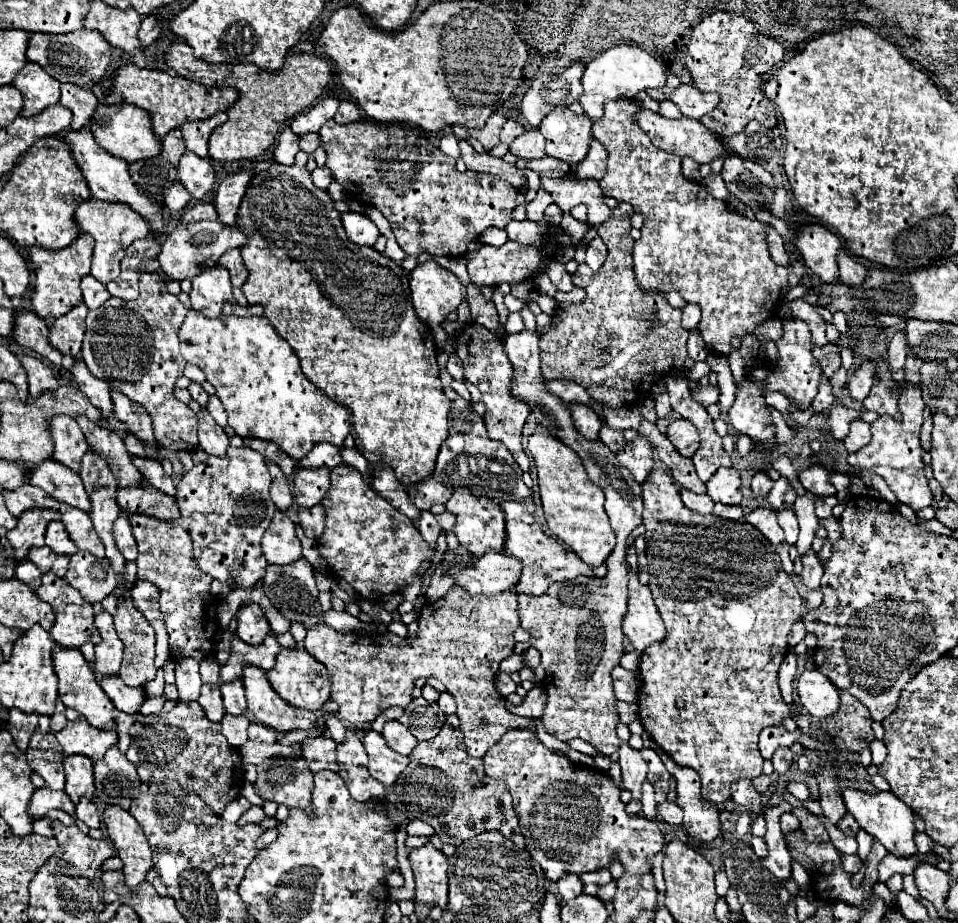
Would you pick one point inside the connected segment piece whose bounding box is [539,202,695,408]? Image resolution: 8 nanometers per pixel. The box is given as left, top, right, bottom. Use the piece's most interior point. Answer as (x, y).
(619, 341)

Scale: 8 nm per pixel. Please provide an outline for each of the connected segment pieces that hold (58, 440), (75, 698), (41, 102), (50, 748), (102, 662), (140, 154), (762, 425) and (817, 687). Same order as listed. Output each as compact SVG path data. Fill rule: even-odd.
M53 416L49 420L49 434L53 438L55 450L53 450L53 458L65 466L69 466L71 470L79 472L81 466L81 458L83 454L89 450L87 440L83 436L83 430L77 426L75 418L71 416Z
M55 646L53 652L53 666L55 672L59 676L59 698L67 708L75 708L81 716L87 718L89 724L93 724L95 728L101 730L109 730L115 724L113 712L115 706L113 702L109 702L107 694L101 690L97 676L93 674L89 662L83 658L83 654L77 648L63 648L63 646Z
M27 62L15 76L13 86L23 94L25 106L21 110L21 116L39 114L45 106L59 102L59 82L45 74L41 66L35 62Z
M35 732L25 754L33 772L43 776L49 788L53 790L65 788L65 772L63 772L65 754L61 746L57 746L53 732L47 732L47 734Z
M105 610L95 614L95 626L101 634L101 642L95 646L95 672L101 676L117 674L123 660L123 642L115 632L113 616Z
M99 104L93 118L91 118L91 132L95 142L107 150L109 154L123 158L127 162L137 162L137 160L147 160L153 158L161 152L161 142L151 130L149 114L133 104Z
M749 380L737 388L737 398L727 416L729 424L737 432L747 434L755 442L769 442L775 438L775 426L771 426L765 398L761 390Z
M805 670L797 678L799 702L815 718L827 718L839 708L839 690L819 670Z

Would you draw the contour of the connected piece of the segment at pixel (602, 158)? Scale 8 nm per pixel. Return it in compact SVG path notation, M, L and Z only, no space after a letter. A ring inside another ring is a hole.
M593 140L585 162L577 164L575 174L565 174L563 178L595 178L595 180L601 180L605 174L605 168L607 168L607 150L601 142Z

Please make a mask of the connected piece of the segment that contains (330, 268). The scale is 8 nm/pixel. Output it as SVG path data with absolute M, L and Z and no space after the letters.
M299 150L295 164L291 164L291 166L273 162L265 170L255 172L249 186L247 186L247 192L241 200L239 214L237 214L237 228L247 236L247 244L241 246L241 256L243 256L243 262L249 270L249 278L243 284L243 294L245 294L249 304L261 304L265 308L265 318L273 324L277 334L291 344L291 348L299 356L303 374L319 390L323 390L331 400L341 402L343 406L347 406L351 410L353 428L355 428L355 434L359 438L357 450L361 450L361 454L369 460L369 464L375 466L377 462L385 462L387 466L391 466L395 470L399 482L403 482L403 484L413 484L413 482L425 480L433 472L435 458L437 458L441 442L447 438L447 414L449 414L449 406L451 406L451 400L445 396L441 380L439 380L439 368L435 362L437 360L437 348L435 348L433 332L415 314L415 308L411 302L407 272L397 262L393 262L385 254L377 252L373 246L359 246L347 238L347 232L345 232L343 222L341 222L341 212L335 210L335 204L333 204L329 192L317 188L311 180L311 174L305 170L307 158L309 156L303 150Z

